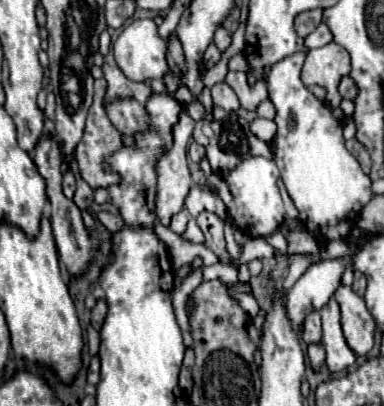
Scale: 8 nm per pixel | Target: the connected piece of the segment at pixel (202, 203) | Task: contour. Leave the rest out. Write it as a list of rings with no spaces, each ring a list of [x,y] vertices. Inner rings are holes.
[[[192,186],[188,198],[186,198],[186,208],[190,210],[192,216],[198,216],[202,210],[208,210],[215,213],[222,220],[227,216],[227,209],[223,202],[218,200],[214,192],[208,192],[200,186]]]

